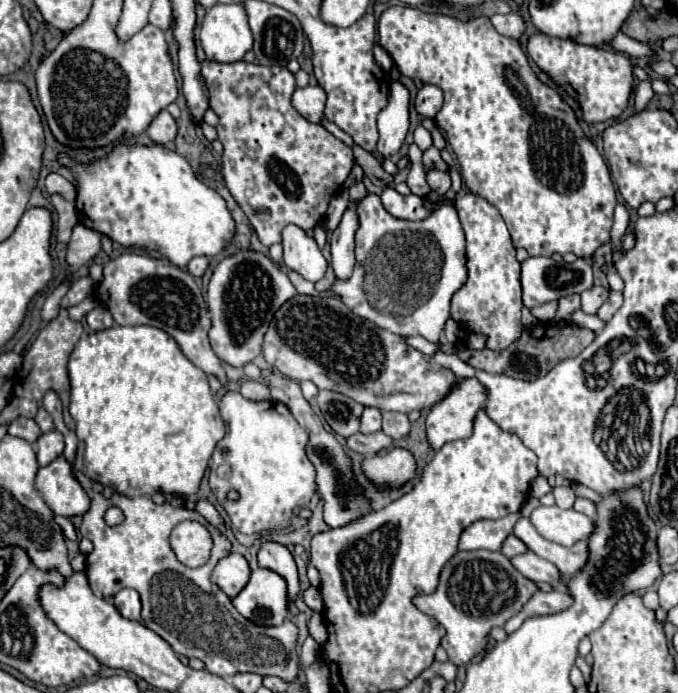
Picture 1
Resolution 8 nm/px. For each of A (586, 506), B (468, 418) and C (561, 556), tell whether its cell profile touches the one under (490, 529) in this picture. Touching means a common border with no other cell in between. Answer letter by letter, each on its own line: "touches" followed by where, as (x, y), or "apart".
A: apart
B: apart
C: touches (514, 524)

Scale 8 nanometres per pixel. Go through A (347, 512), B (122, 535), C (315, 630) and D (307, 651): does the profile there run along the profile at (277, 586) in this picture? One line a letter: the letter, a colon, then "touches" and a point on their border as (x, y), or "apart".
A: apart
B: touches (255, 622)
C: apart
D: apart

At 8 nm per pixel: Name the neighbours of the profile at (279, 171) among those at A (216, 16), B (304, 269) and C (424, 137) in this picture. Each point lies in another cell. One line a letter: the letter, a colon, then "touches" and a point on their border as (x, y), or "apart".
A: touches (224, 62)
B: touches (286, 227)
C: apart

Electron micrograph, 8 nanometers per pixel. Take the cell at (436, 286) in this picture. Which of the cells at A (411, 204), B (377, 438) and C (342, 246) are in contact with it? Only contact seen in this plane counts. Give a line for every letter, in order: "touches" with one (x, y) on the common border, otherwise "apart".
A: touches (403, 218)
B: apart
C: touches (354, 245)

